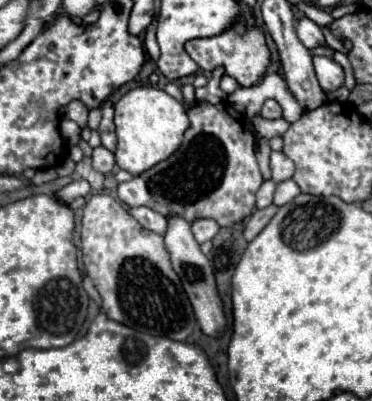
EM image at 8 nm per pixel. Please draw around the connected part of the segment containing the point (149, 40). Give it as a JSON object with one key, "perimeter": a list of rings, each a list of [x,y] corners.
{"perimeter":[[[154,16],[152,24],[146,28],[146,34],[144,34],[144,48],[146,48],[146,54],[150,60],[158,60],[160,58],[160,48],[158,48],[158,42],[156,42],[156,22],[158,18]]]}

